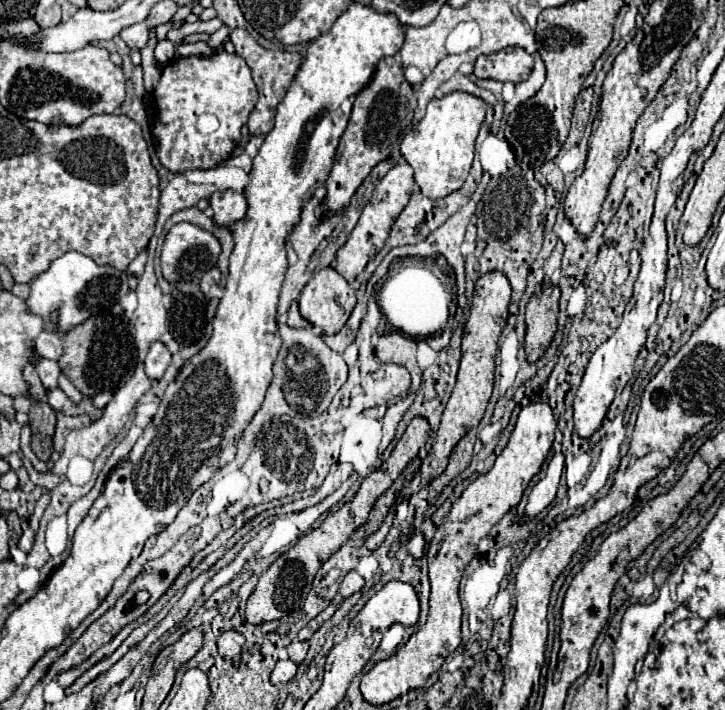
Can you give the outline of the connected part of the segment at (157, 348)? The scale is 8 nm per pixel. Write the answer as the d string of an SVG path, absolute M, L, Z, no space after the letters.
M161 342L151 344L147 358L145 358L147 376L153 380L159 380L169 364L171 364L171 352L165 348L165 344L161 344Z

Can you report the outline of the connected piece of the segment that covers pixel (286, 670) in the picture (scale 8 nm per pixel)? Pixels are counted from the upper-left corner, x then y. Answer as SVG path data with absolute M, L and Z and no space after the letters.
M291 660L277 662L275 670L271 672L271 684L283 686L283 684L287 684L289 680L293 680L295 674L297 674L297 664L295 664L295 662L291 662Z

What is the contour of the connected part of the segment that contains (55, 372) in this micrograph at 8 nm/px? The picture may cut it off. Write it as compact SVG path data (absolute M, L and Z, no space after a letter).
M39 360L35 364L35 368L37 368L37 374L39 374L39 378L47 390L57 386L57 378L59 378L61 370L59 370L59 364L55 360Z

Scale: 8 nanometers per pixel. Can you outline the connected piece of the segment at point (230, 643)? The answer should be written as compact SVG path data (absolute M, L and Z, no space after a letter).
M233 630L223 632L217 640L218 653L223 658L231 660L235 666L238 666L241 660L243 642L245 642L245 638L239 632L233 632Z

